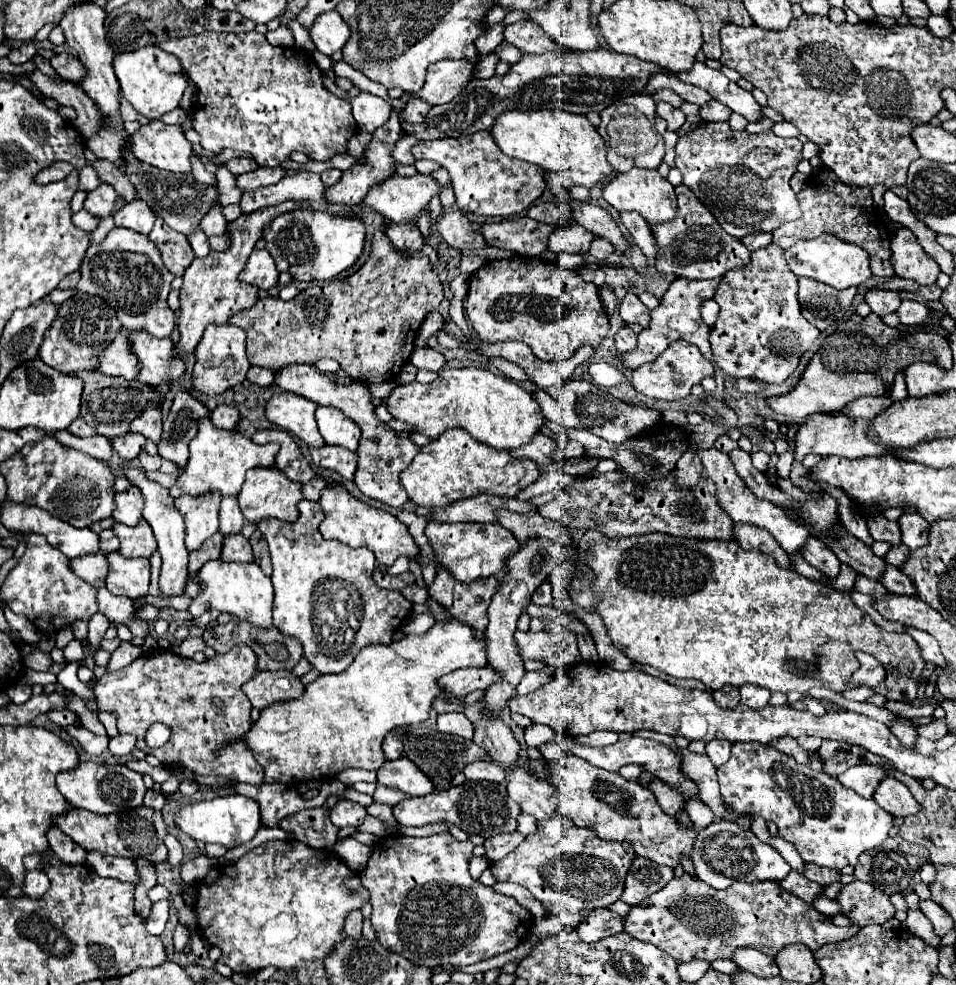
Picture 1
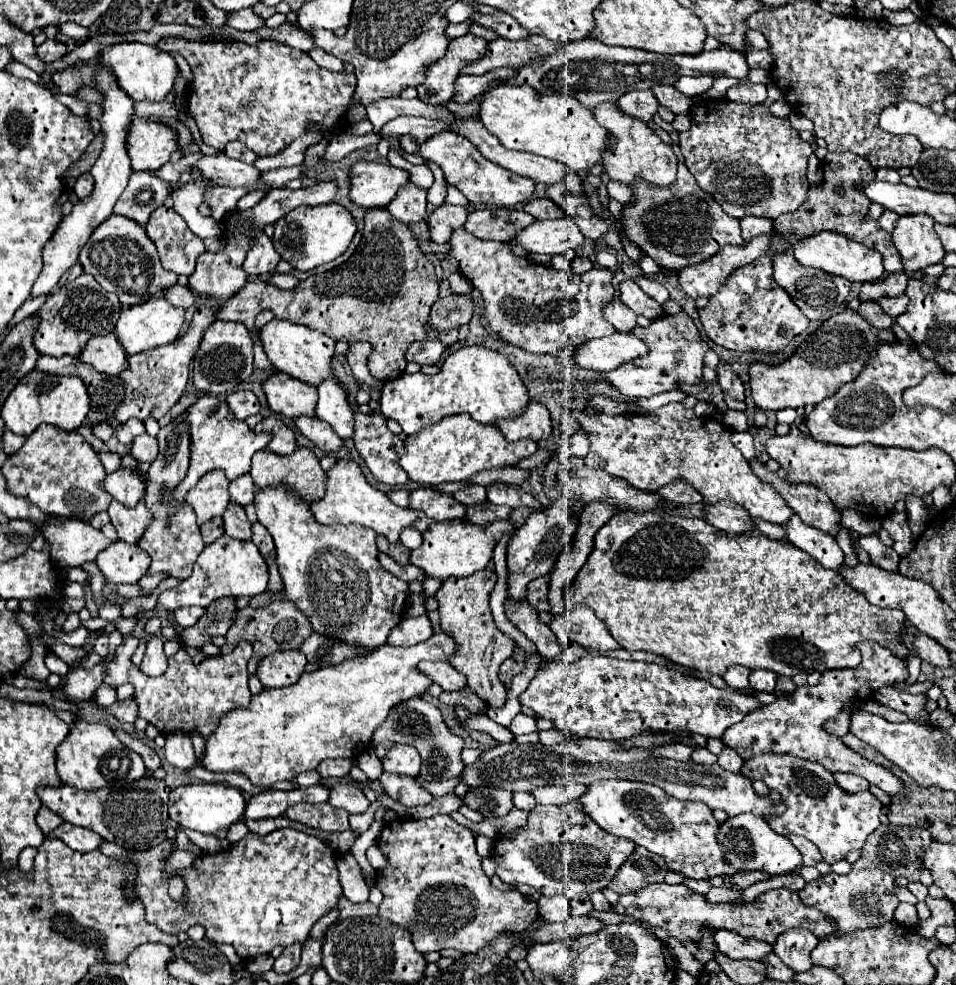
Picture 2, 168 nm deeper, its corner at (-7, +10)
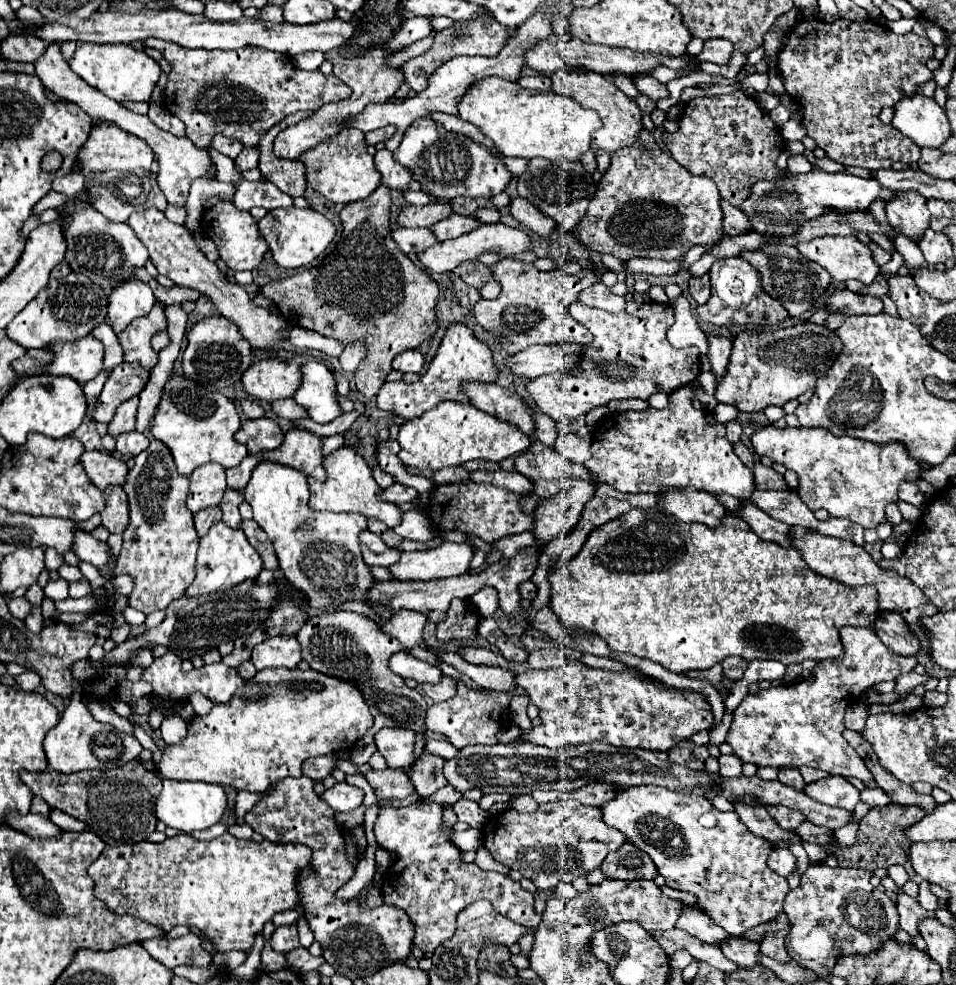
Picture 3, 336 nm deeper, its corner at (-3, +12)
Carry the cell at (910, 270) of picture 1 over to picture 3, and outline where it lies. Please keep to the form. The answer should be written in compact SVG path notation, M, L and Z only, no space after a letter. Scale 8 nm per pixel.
M896 191L894 197L886 201L886 217L890 225L914 241L922 237L930 221L926 199L918 191Z

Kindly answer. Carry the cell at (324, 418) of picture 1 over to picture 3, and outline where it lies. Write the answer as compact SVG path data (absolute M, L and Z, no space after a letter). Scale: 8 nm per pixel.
M308 361L300 367L302 379L294 393L294 401L306 409L316 423L330 423L342 415L338 405L336 381L324 363Z

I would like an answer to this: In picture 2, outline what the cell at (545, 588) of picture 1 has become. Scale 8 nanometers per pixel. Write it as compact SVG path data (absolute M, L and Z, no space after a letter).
M538 577L534 579L534 583L530 583L530 591L528 591L528 603L536 609L536 613L550 613L550 603L548 603L548 583L550 577Z

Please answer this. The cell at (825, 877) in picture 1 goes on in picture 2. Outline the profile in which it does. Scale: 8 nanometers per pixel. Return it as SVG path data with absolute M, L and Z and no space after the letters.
M790 835L788 839L790 839L790 841L794 843L794 847L802 853L802 857L804 857L804 865L816 867L820 861L824 861L822 855L820 855L820 851L818 851L808 839L804 839L804 837L800 837L800 835Z

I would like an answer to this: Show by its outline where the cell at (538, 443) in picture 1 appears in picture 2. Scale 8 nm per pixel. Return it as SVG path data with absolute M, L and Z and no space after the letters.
M530 401L530 407L526 409L526 415L520 415L518 419L502 421L498 423L500 431L508 441L520 441L520 439L532 439L532 441L542 441L552 435L552 423L550 423L550 413L544 405Z

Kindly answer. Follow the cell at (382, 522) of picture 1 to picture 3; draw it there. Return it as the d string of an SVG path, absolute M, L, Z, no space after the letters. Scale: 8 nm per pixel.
M342 447L338 451L332 451L330 455L324 457L322 465L324 465L326 475L328 475L324 483L308 477L308 487L310 487L308 505L310 505L310 509L336 511L336 513L340 513L340 511L344 511L344 513L360 513L364 517L380 519L388 527L396 527L400 523L402 511L394 503L386 503L382 499L376 499L378 493L380 493L380 487L372 477L372 469L362 459L362 455L358 455L352 447Z

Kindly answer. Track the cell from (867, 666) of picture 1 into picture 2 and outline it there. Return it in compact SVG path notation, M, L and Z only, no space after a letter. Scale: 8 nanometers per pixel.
M864 641L858 645L862 651L862 663L856 669L834 669L834 671L824 671L822 679L816 687L798 687L790 695L778 697L774 703L764 705L762 711L754 711L754 715L746 715L742 723L736 723L726 731L722 741L730 745L742 759L750 759L760 753L790 753L798 755L802 759L814 761L824 765L828 771L844 771L844 773L854 773L864 779L868 779L872 785L878 785L882 791L886 791L890 797L904 795L906 785L902 779L898 779L890 769L872 763L852 749L846 749L846 745L832 735L826 735L822 731L822 723L836 713L840 713L842 705L846 701L856 701L870 699L880 687L890 685L894 681L906 681L908 679L908 667L906 661L900 661L894 657L886 647L874 643L874 641Z

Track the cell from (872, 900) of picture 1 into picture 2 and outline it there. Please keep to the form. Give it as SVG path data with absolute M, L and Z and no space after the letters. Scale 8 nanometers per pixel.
M864 869L864 871L850 871L848 875L828 873L816 881L810 881L804 889L800 889L800 897L806 905L814 905L822 913L830 915L838 925L838 935L876 927L876 923L892 921L894 911L898 907L898 897L894 893L894 879L884 871Z

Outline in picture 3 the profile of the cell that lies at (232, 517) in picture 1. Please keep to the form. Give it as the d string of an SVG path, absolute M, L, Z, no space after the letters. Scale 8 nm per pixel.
M248 455L246 461L242 461L238 467L228 469L226 471L228 473L228 487L242 491L246 487L246 483L250 481L250 475L252 475L252 471L254 471L256 465L258 465L258 457Z

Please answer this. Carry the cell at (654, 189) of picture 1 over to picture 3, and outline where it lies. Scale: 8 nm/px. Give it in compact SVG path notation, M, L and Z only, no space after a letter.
M566 67L556 69L552 75L552 91L572 97L578 101L582 107L594 109L600 115L602 127L592 133L592 145L594 149L606 149L606 151L616 151L622 147L632 147L640 145L638 143L638 133L642 131L642 111L638 109L636 101L626 97L612 81L608 81L604 75L598 75L594 71L568 71Z

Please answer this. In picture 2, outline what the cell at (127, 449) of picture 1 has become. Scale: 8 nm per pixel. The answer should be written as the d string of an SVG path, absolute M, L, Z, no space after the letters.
M128 419L126 423L122 423L122 425L116 429L116 437L120 439L120 443L130 445L132 439L138 437L138 435L142 435L144 431L146 431L146 427L144 427L142 421L138 421L138 419Z

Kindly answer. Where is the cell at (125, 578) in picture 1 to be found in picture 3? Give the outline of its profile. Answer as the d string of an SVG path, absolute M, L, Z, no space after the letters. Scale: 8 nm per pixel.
M78 529L74 533L74 543L72 543L72 549L74 553L82 559L82 561L88 561L96 567L102 567L110 561L110 549L106 543L102 541L96 541L90 533Z

